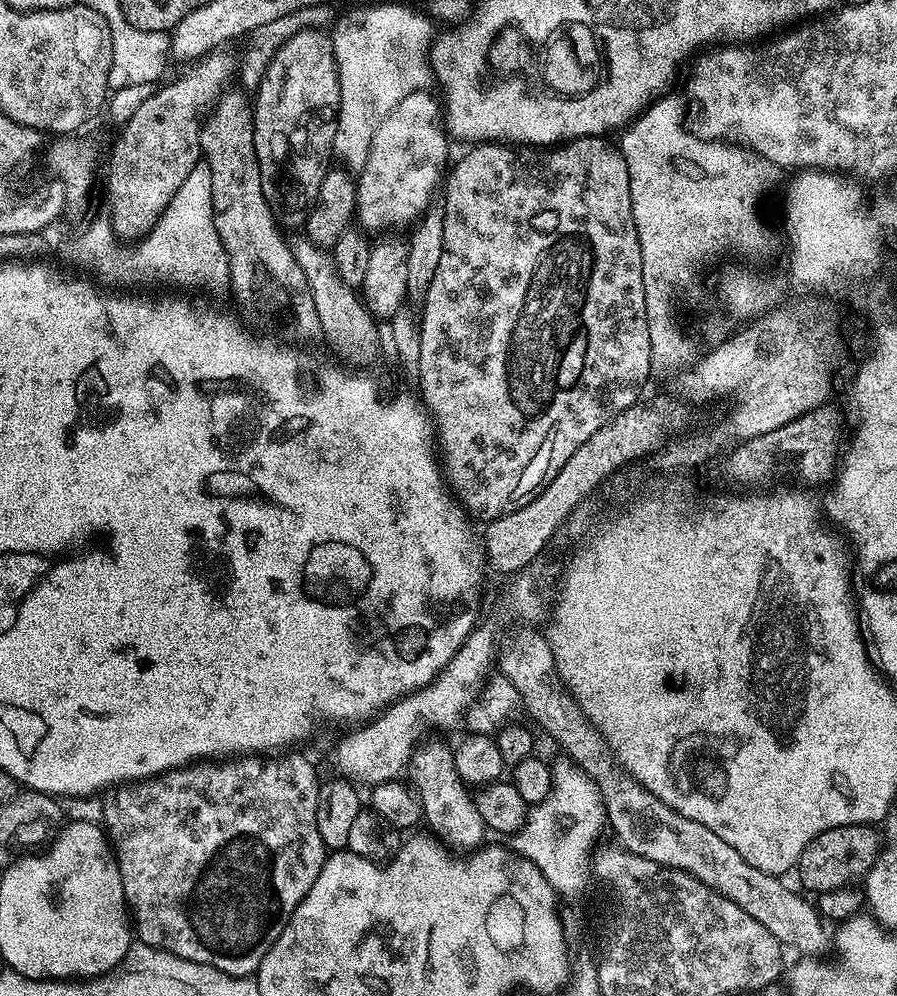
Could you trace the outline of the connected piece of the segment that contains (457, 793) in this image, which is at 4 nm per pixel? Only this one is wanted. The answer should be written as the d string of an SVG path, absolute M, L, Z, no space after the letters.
M444 746L423 748L414 752L410 761L410 784L414 789L414 797L419 804L423 823L428 823L427 831L449 849L457 848L460 851L457 853L468 854L479 849L485 843L486 829L482 822L482 814L478 814L475 799L470 794L468 797L469 789L460 779L454 766L453 749Z

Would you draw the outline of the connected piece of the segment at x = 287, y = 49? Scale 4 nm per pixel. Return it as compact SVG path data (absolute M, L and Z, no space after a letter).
M312 27L301 28L298 34L290 37L276 51L274 58L266 66L266 72L259 86L256 87L252 104L254 150L258 154L262 190L277 221L284 226L303 225L308 219L308 209L316 203L318 186L322 186L322 178L326 178L330 167L334 130L340 109L340 79L336 69L332 37L327 31L319 32Z

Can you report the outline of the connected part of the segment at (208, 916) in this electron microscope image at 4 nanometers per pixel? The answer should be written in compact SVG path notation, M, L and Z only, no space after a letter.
M286 754L281 758L238 758L233 762L198 762L115 789L116 800L105 803L102 824L112 851L116 853L118 870L122 874L122 890L134 925L134 936L139 943L161 948L208 968L217 968L231 976L255 977L262 966L262 958L266 958L266 950L278 942L282 930L286 930L286 922L290 922L302 898L310 894L310 886L314 886L314 878L318 878L326 859L322 834L318 834L318 794L322 780L316 777L316 768L306 757L292 755L296 754Z

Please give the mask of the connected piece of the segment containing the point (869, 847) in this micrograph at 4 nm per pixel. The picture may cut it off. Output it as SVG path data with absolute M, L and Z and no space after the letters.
M847 824L816 835L806 850L802 850L798 865L800 880L809 888L807 891L812 894L836 891L863 881L865 874L880 857L880 830L871 824Z

